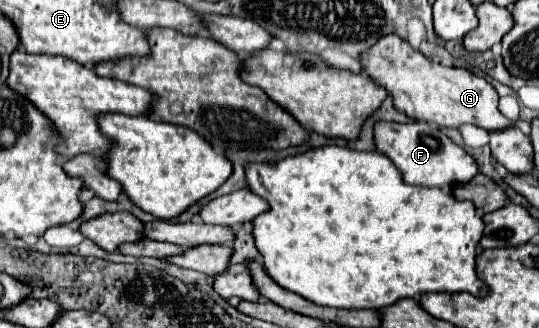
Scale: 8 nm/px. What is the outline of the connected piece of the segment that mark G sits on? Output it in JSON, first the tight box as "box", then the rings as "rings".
{"box":[361,34,517,132],"rings":[[[389,34],[383,36],[373,48],[369,48],[361,62],[365,64],[365,74],[371,76],[379,86],[383,86],[395,100],[395,108],[405,112],[409,118],[435,124],[439,128],[459,128],[463,124],[475,124],[489,132],[505,130],[517,124],[499,112],[499,96],[495,88],[469,70],[443,66],[425,58],[421,52],[413,50],[403,38]]]}

